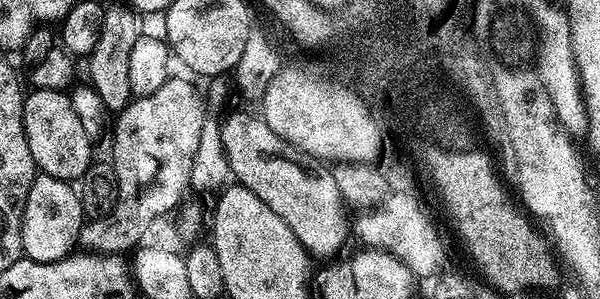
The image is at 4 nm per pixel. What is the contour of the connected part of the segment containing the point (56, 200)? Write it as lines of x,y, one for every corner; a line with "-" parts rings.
36,175
33,186
29,186
29,198
23,211
23,256
42,264
63,260
76,251
79,231
83,228
85,217
79,201
78,191
68,181
52,176

